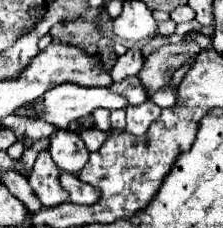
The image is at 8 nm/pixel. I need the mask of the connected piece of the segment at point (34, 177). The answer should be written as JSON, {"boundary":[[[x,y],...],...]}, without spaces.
{"boundary":[[[41,151],[29,175],[29,185],[37,193],[43,207],[55,207],[69,201],[69,193],[59,185],[61,171],[53,165],[49,151]]]}

